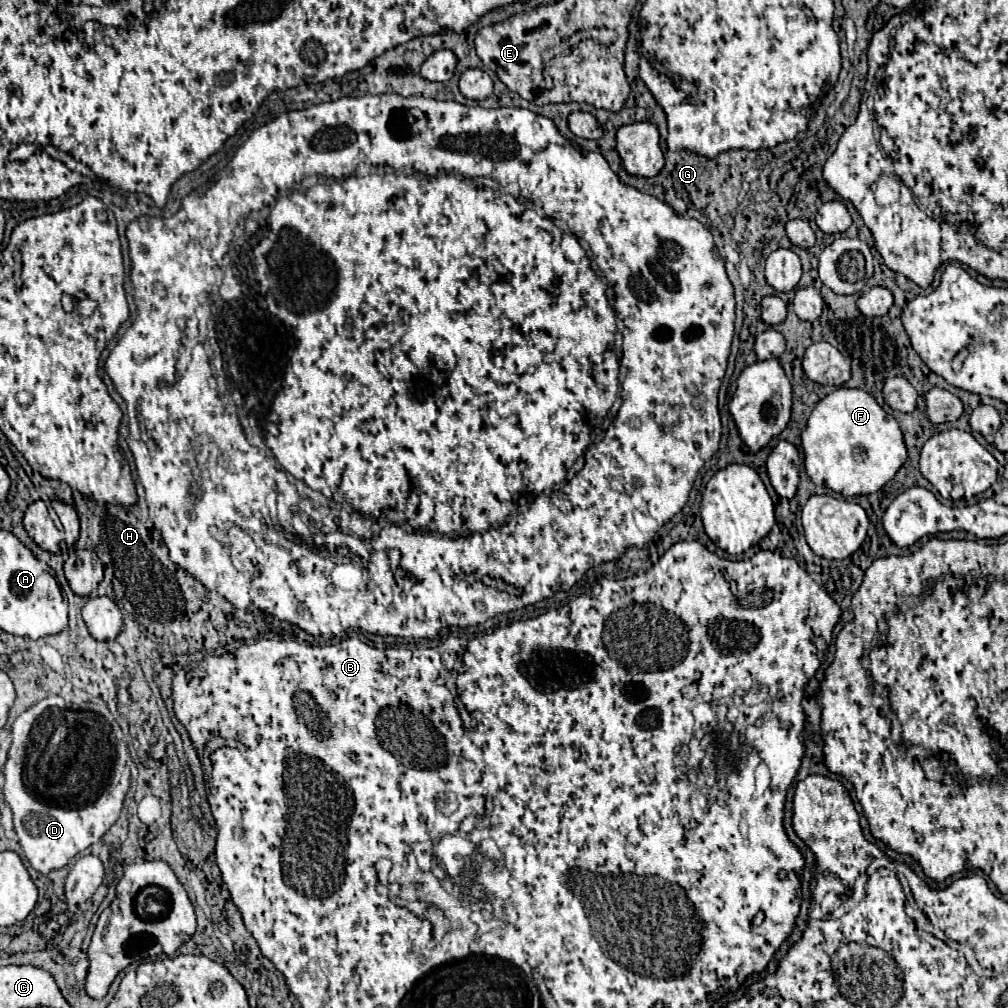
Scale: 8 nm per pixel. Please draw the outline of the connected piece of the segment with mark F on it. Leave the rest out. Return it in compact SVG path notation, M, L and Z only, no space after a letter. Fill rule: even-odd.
M838 388L816 404L816 408L808 418L806 430L802 432L802 450L810 480L816 486L826 486L842 496L860 496L880 490L886 482L890 482L896 476L896 472L908 458L904 436L894 416L886 414L884 408L874 400L874 396L860 388ZM856 446L858 446L858 456L854 458L852 452Z

